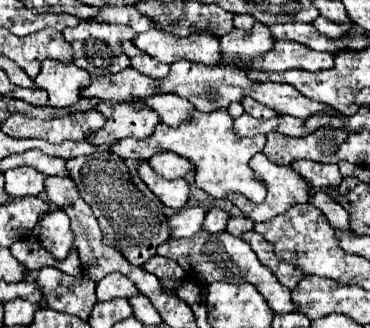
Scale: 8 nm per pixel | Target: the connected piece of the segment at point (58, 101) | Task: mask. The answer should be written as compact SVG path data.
M45 60L41 72L35 78L35 86L49 92L49 106L67 108L81 98L81 88L87 86L89 72L75 64L63 64L59 60Z

